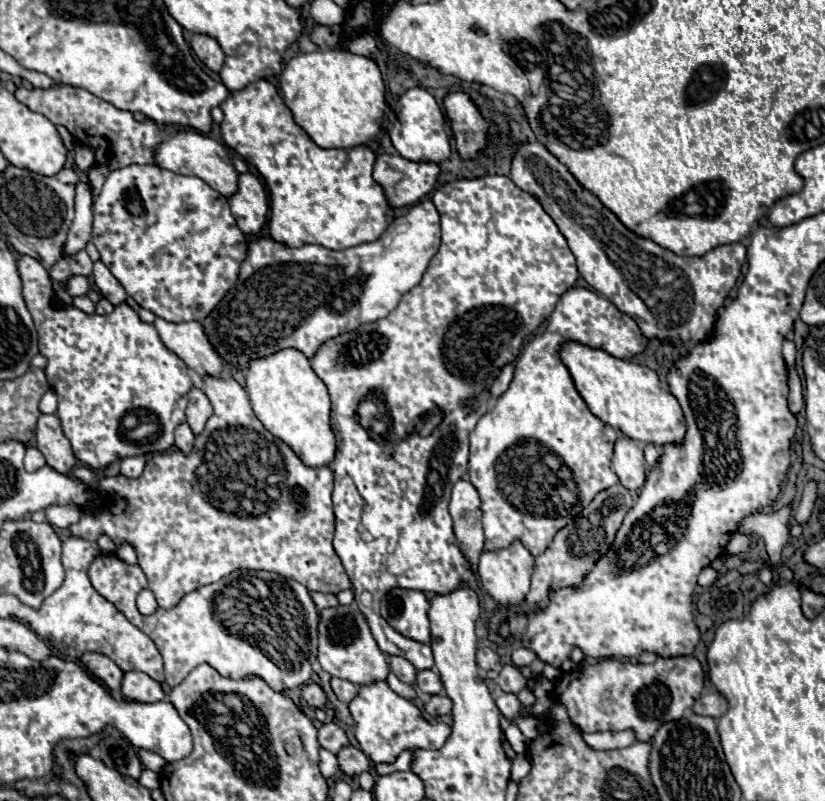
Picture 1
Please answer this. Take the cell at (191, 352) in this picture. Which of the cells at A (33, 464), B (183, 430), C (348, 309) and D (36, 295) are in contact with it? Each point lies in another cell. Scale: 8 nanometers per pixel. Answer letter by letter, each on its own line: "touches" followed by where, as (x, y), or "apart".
A: apart
B: apart
C: touches (213, 346)
D: touches (171, 350)

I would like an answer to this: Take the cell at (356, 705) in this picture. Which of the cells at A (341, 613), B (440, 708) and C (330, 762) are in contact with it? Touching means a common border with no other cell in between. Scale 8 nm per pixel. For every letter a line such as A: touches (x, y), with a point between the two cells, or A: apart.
A: touches (372, 681)
B: touches (436, 719)
C: apart

